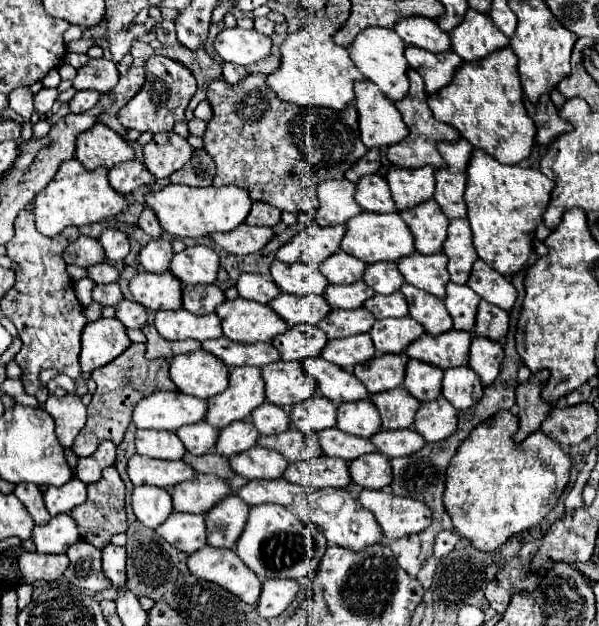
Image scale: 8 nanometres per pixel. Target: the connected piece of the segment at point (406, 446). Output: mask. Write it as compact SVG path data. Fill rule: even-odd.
M380 430L376 432L370 442L376 446L376 450L388 458L396 456L408 456L424 446L424 440L420 440L420 434L416 430Z

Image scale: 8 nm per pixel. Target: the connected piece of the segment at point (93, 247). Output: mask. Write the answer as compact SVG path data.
M80 236L74 240L66 250L64 250L64 262L66 264L76 264L76 266L88 266L88 264L98 264L104 262L104 254L100 248L100 242L88 236Z

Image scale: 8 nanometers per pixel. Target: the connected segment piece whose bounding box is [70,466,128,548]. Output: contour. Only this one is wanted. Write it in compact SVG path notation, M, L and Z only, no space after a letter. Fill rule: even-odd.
M114 466L104 468L102 478L94 484L88 484L88 500L80 506L76 506L70 516L78 524L78 532L84 540L94 544L96 548L104 548L110 538L118 532L126 532L128 522L126 522L126 510L124 510L124 482L118 476L118 470Z

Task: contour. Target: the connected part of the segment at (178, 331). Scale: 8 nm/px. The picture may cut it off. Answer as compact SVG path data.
M184 308L174 310L174 312L158 312L154 318L154 326L160 336L166 340L184 340L184 338L194 338L194 340L208 340L208 338L220 338L222 328L218 316L206 314L206 316L196 316Z

